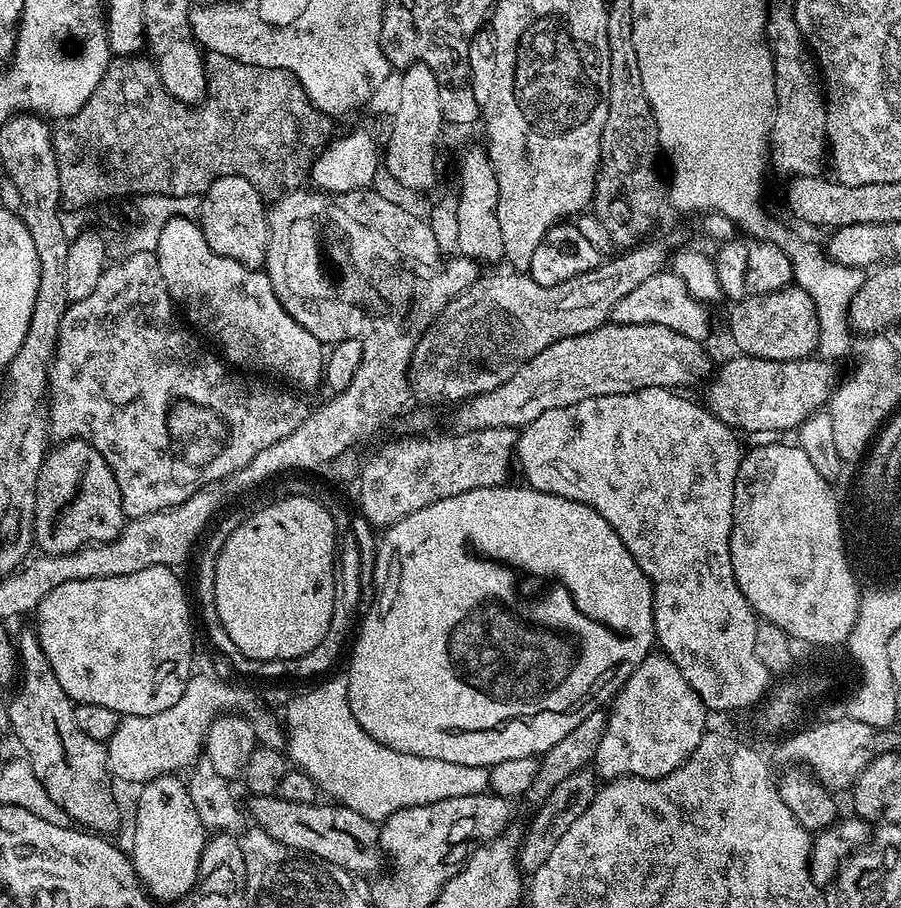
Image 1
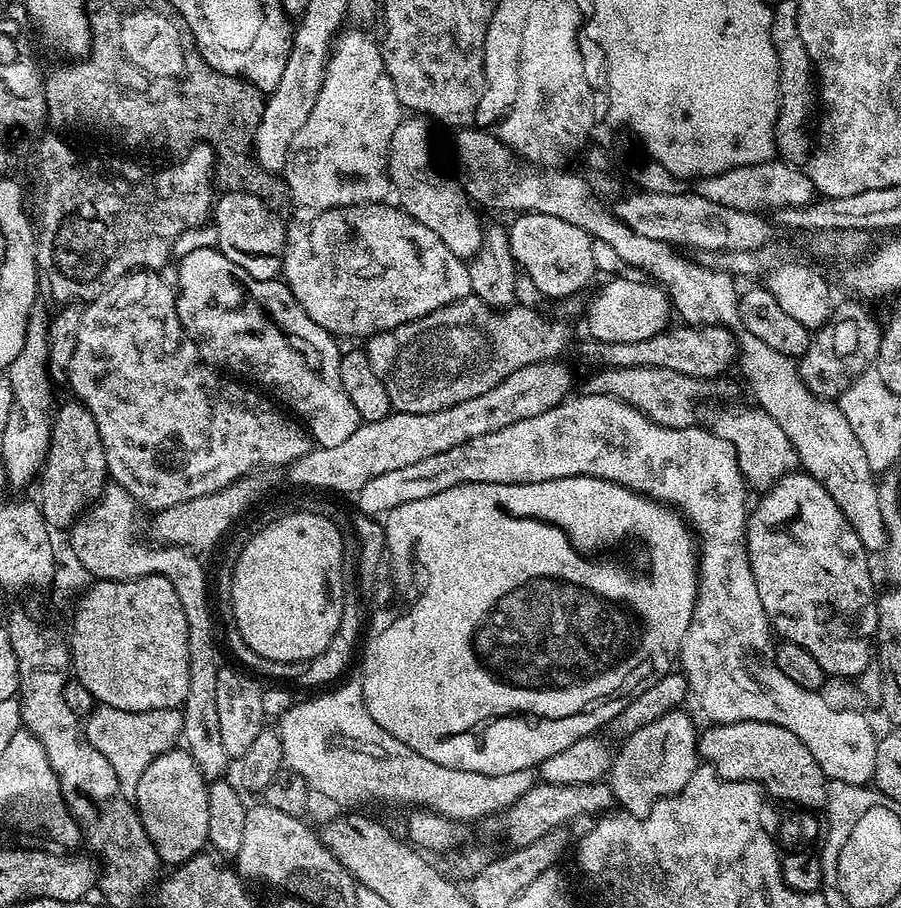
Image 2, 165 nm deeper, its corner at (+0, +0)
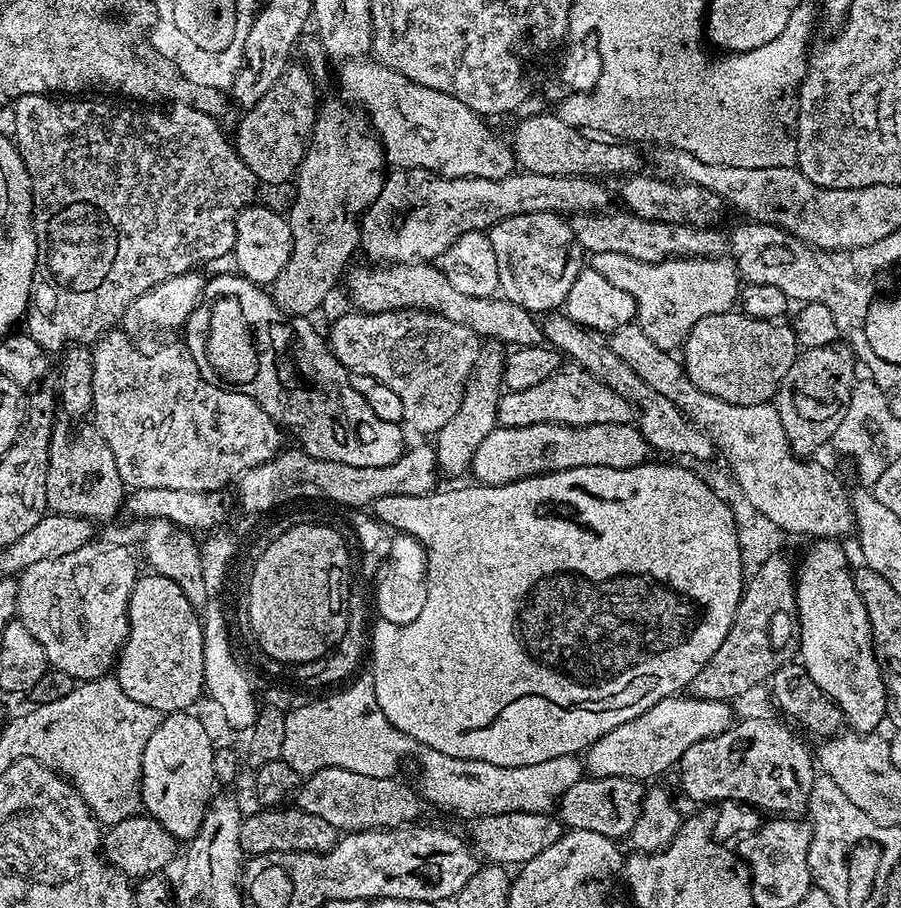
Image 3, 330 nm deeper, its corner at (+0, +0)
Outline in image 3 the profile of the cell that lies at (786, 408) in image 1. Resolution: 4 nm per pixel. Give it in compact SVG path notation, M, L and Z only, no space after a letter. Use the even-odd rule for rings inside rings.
M572 366L569 372L561 370L542 378L526 390L505 391L498 402L496 422L502 428L538 426L539 424L570 424L577 428L587 424L629 423L629 402L615 393L610 386L596 380L580 367Z

